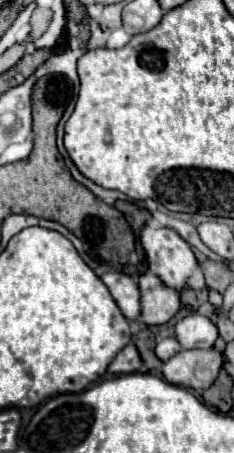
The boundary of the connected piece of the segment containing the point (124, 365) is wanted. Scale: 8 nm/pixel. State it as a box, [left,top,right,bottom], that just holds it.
[109,343,141,375]

